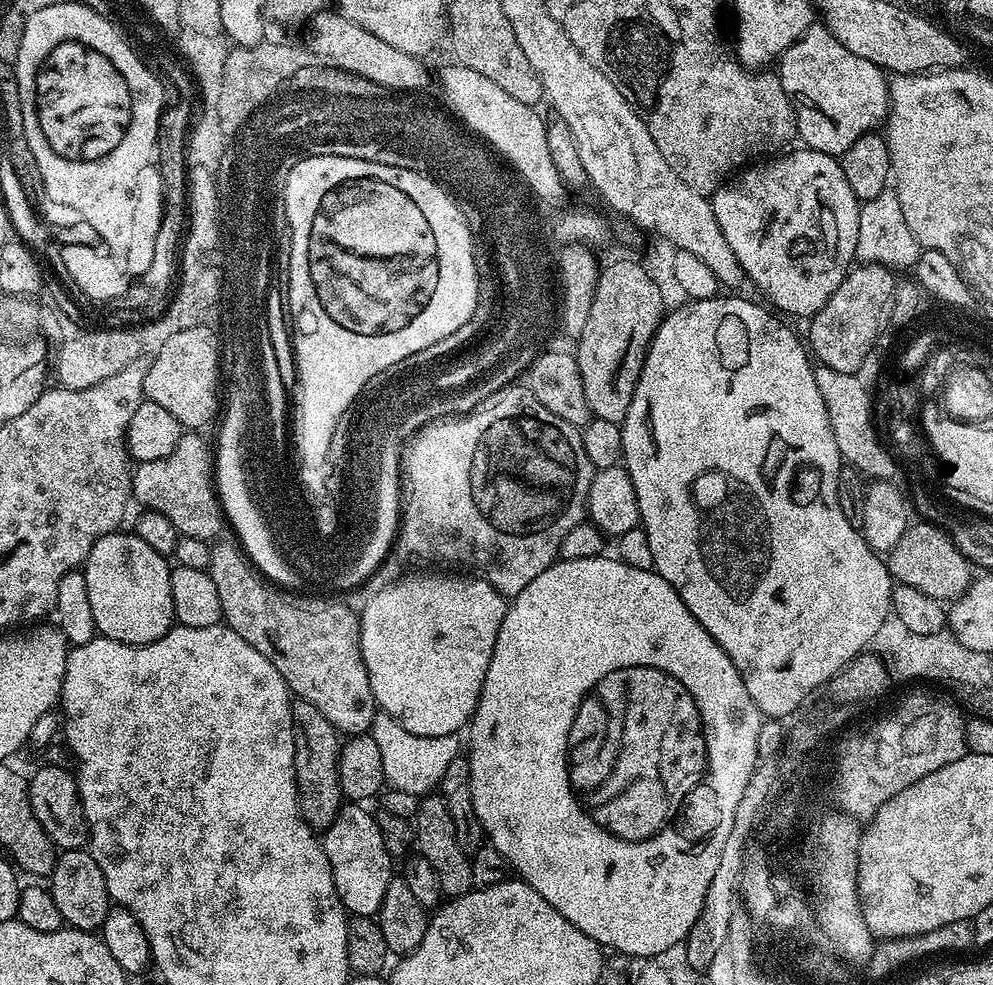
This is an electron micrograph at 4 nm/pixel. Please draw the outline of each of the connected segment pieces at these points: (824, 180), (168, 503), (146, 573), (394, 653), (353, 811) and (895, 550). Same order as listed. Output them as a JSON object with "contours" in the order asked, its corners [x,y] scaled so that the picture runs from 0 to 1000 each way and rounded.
{"contours":[[[[813,148],[797,154],[774,161],[770,171],[746,174],[745,180],[742,178],[726,187],[715,202],[719,221],[723,221],[723,229],[727,229],[732,249],[739,254],[739,262],[743,262],[747,274],[751,274],[763,290],[766,302],[770,306],[778,305],[787,318],[817,323],[832,311],[836,298],[844,294],[862,264],[867,204],[863,203],[860,193],[856,193],[856,185],[852,185],[843,159],[821,154]]],[[[186,438],[168,465],[140,468],[133,481],[132,507],[145,512],[141,514],[146,517],[171,526],[182,545],[213,550],[228,536],[228,525],[218,494],[216,459],[201,443],[204,442],[200,438]]],[[[118,538],[99,546],[85,568],[83,580],[87,587],[87,603],[91,603],[91,620],[95,623],[100,645],[124,654],[150,654],[163,648],[175,637],[175,607],[171,603],[173,577],[170,570],[159,558],[147,554],[136,539]]],[[[475,583],[407,585],[391,593],[371,614],[363,627],[363,663],[373,688],[373,701],[382,722],[388,723],[405,741],[429,749],[458,747],[474,732],[481,717],[489,676],[497,664],[502,636],[513,610],[493,591]]],[[[350,814],[343,819],[341,826],[336,830],[336,835],[324,845],[324,856],[326,858],[326,866],[328,871],[332,875],[332,883],[336,887],[336,899],[338,901],[338,907],[340,912],[346,918],[347,926],[354,930],[370,930],[372,932],[378,931],[382,927],[383,921],[385,920],[385,912],[389,912],[389,899],[393,899],[393,895],[397,891],[397,885],[395,885],[395,876],[397,876],[397,870],[390,865],[389,858],[385,853],[385,845],[381,841],[381,835],[379,834],[378,827],[373,823],[370,824],[370,819],[364,818],[359,814]]],[[[939,530],[919,531],[904,546],[904,550],[893,561],[894,581],[902,593],[920,595],[920,599],[928,599],[928,603],[937,603],[937,607],[945,607],[952,611],[964,609],[981,588],[980,574],[961,554],[958,544],[950,535]]]]}

